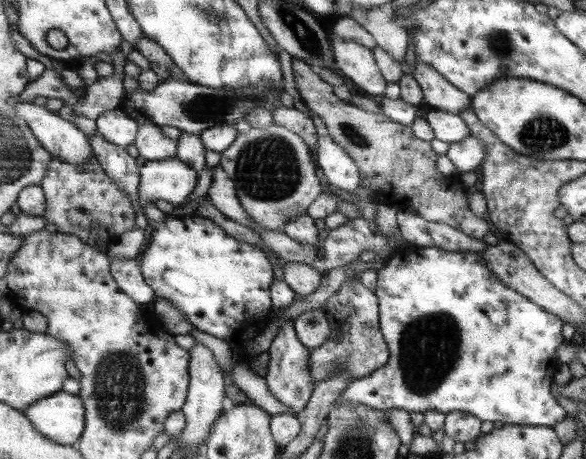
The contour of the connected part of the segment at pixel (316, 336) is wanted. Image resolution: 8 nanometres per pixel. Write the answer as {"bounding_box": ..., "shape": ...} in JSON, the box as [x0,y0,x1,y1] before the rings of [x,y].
{"bounding_box":[293,308,333,350],"shape":[[[320,308],[306,310],[293,321],[298,337],[309,350],[325,344],[333,332],[326,313]]]}

